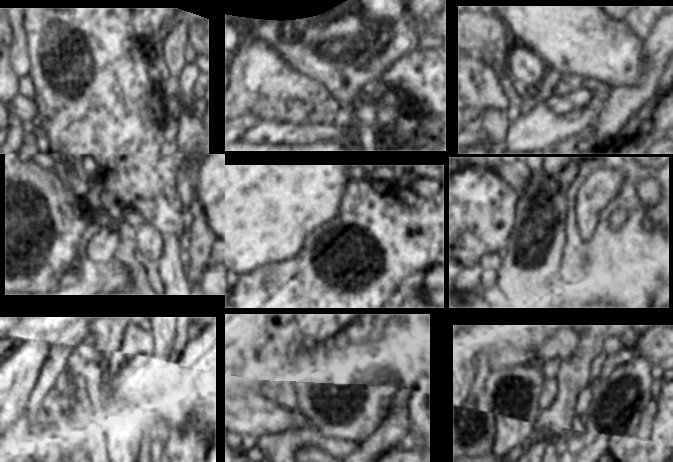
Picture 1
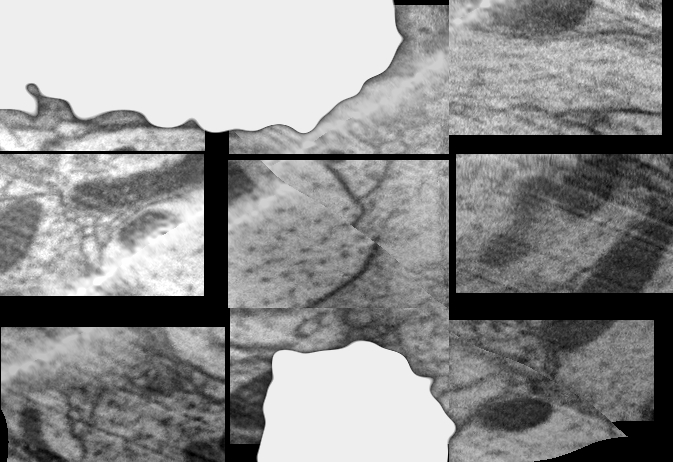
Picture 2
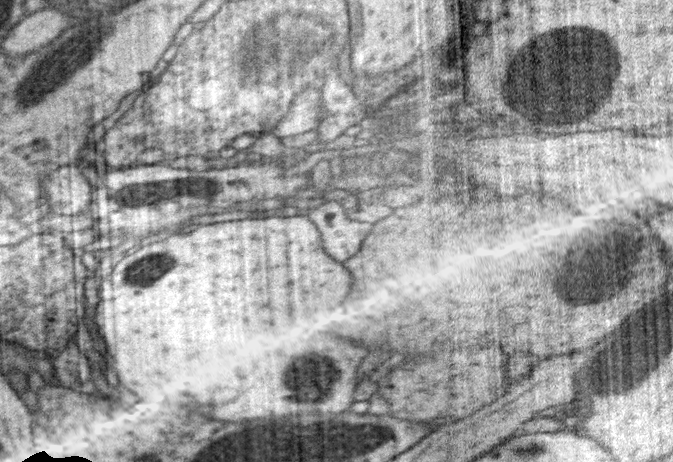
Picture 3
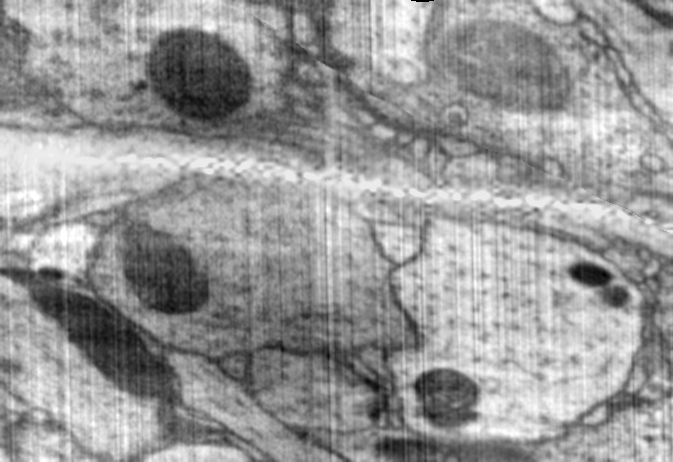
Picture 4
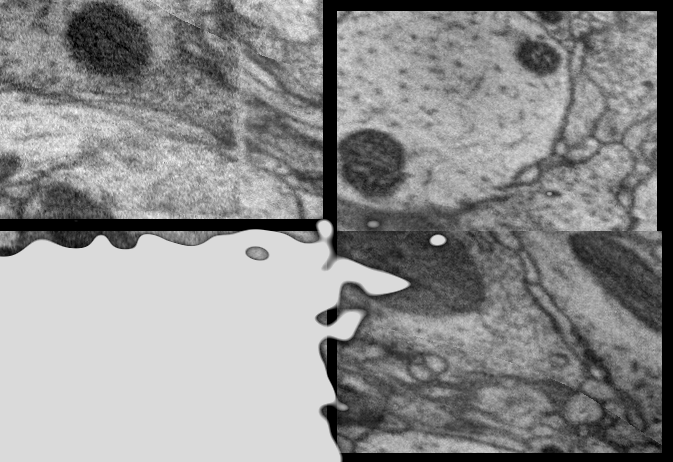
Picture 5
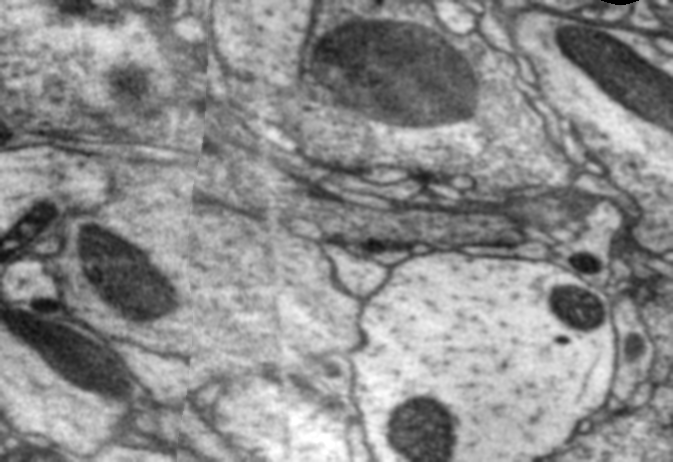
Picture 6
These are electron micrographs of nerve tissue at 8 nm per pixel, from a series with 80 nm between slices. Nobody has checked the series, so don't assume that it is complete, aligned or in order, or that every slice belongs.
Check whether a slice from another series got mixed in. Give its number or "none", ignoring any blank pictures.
1

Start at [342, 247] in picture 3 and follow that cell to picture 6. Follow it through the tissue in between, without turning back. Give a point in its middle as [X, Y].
[359, 278]

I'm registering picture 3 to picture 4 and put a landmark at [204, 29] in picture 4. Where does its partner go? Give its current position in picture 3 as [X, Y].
[556, 29]

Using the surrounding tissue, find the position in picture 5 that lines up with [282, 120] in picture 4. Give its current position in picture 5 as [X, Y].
[191, 88]

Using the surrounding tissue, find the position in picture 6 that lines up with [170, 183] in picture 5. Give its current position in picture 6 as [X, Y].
[203, 258]

